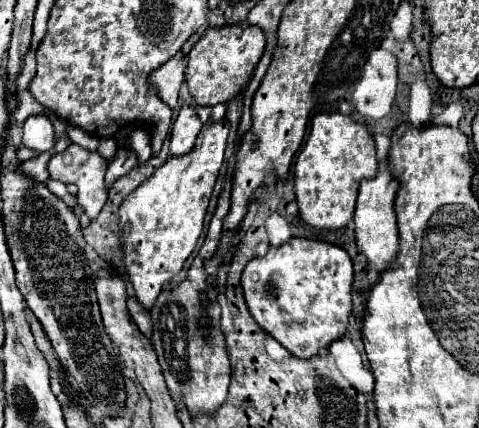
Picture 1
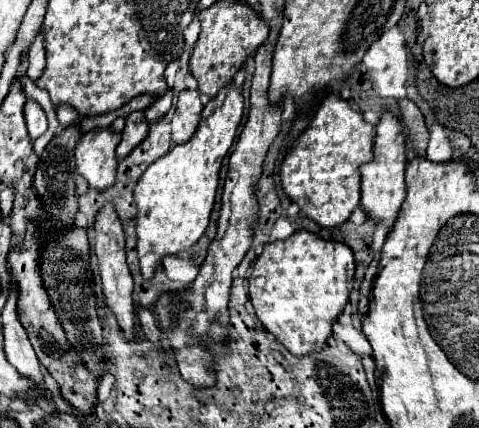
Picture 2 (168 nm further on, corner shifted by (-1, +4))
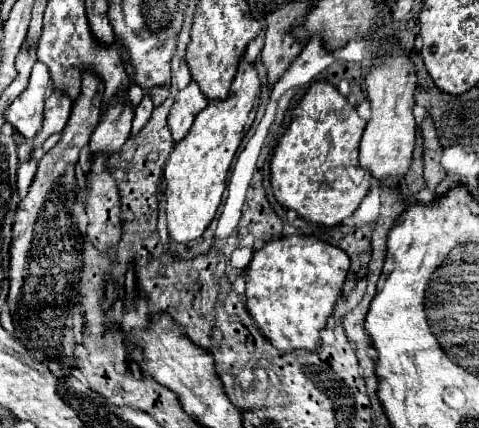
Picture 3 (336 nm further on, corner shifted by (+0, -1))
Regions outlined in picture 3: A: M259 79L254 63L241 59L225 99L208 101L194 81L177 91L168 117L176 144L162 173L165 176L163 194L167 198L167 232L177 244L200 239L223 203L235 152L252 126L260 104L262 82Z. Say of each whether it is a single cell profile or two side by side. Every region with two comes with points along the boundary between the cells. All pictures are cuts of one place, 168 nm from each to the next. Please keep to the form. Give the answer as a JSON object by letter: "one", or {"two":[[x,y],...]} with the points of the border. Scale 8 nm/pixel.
{"A":{"two":[[208,101],[192,121],[187,133],[176,143]]}}

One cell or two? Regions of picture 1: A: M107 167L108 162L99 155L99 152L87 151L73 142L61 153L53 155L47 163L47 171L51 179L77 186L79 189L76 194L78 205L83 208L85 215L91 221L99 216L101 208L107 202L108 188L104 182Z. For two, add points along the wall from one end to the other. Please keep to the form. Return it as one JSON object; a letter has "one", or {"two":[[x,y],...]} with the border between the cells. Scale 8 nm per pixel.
{"A":"one"}

